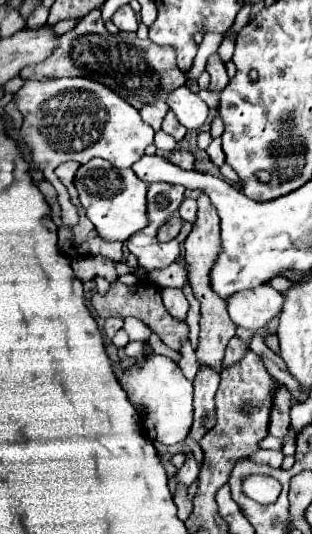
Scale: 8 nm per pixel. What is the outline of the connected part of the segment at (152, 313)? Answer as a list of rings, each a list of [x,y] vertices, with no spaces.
[[[140,279],[134,285],[124,285],[120,281],[116,281],[116,283],[110,285],[110,289],[108,289],[106,295],[94,295],[92,297],[92,305],[94,305],[94,309],[98,311],[98,315],[102,319],[108,319],[108,317],[136,317],[136,319],[140,319],[170,349],[178,349],[180,343],[182,343],[182,339],[188,337],[186,323],[184,321],[176,321],[174,317],[170,317],[170,313],[162,305],[162,287],[158,287],[156,283],[152,283],[148,279]]]

